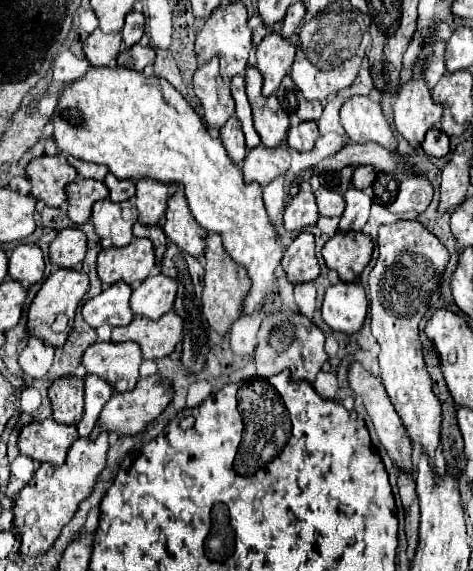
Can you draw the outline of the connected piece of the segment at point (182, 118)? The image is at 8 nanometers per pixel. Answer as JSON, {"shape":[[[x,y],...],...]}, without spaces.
{"shape":[[[91,67],[85,77],[65,87],[53,115],[53,125],[55,143],[67,155],[89,163],[107,165],[107,169],[119,179],[153,179],[165,185],[179,185],[185,193],[195,221],[205,231],[221,235],[223,247],[231,255],[231,259],[247,269],[247,275],[251,279],[251,291],[245,299],[243,313],[249,315],[255,307],[261,307],[269,295],[275,293],[273,271],[283,257],[283,249],[279,245],[279,239],[275,237],[273,225],[269,223],[261,197],[261,187],[257,183],[247,185],[243,181],[241,169],[229,159],[221,139],[211,137],[207,127],[201,123],[199,115],[169,81],[159,77],[147,77],[127,67]]]}

